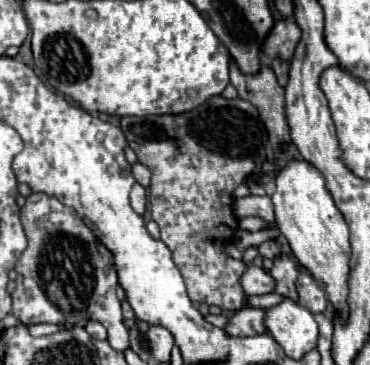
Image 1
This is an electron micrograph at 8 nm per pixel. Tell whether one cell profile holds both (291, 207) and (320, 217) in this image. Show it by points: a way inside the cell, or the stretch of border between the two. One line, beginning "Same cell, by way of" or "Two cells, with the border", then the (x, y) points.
Same cell, by way of (305, 214)

